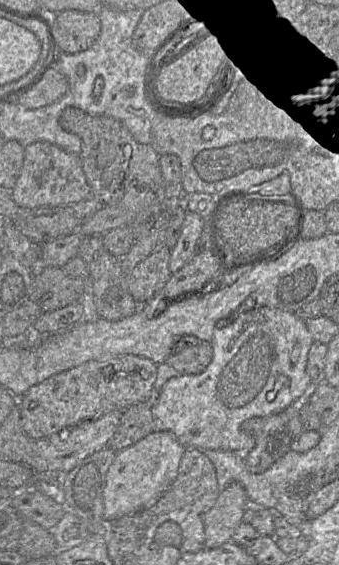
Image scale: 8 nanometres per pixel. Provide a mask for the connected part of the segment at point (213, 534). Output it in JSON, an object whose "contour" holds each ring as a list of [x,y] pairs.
{"contour":[[[231,483],[223,489],[203,519],[205,548],[212,549],[232,541],[237,526],[242,523],[247,496],[243,487]]]}

